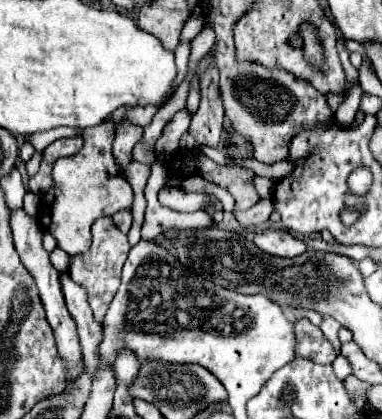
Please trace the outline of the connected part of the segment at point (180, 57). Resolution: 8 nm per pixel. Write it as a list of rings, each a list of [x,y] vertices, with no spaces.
[[[181,42],[181,44],[177,46],[177,50],[175,50],[175,62],[177,62],[177,70],[179,70],[177,80],[175,80],[175,86],[177,86],[177,84],[181,84],[181,80],[183,80],[183,78],[185,78],[185,74],[187,74],[187,60],[189,60],[189,52],[191,52],[189,42]]]

